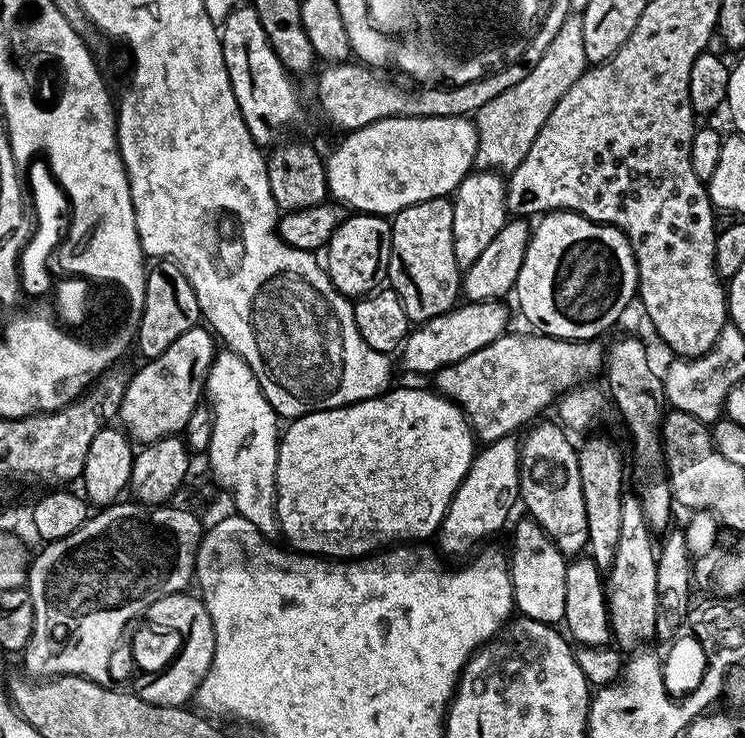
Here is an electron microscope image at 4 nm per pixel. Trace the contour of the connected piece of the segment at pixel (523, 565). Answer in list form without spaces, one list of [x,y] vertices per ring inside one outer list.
[[[523,518],[512,532],[512,552],[510,551],[510,571],[512,574],[512,598],[521,617],[537,620],[543,624],[559,625],[566,610],[566,574],[569,561],[560,553],[558,546],[531,518]]]

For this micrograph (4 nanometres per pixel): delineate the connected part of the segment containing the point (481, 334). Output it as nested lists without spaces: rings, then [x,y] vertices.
[[[473,299],[473,304],[453,307],[451,311],[417,327],[420,328],[417,332],[409,331],[402,344],[405,366],[412,372],[435,374],[448,364],[456,364],[470,354],[490,346],[490,342],[509,331],[508,308],[498,299]]]

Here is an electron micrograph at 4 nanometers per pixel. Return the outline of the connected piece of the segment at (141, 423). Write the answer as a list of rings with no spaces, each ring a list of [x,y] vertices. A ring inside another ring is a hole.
[[[207,327],[186,330],[166,347],[161,356],[149,359],[137,372],[131,373],[118,420],[124,423],[123,431],[137,445],[152,444],[167,436],[183,433],[190,414],[194,414],[202,400],[202,368],[199,364],[200,360],[211,361],[214,355],[212,340],[213,333]]]

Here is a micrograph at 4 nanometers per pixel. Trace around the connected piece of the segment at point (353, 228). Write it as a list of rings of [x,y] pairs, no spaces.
[[[351,216],[338,225],[335,234],[328,239],[326,271],[328,280],[339,295],[345,298],[364,298],[382,280],[382,273],[388,267],[392,225],[380,216]]]

